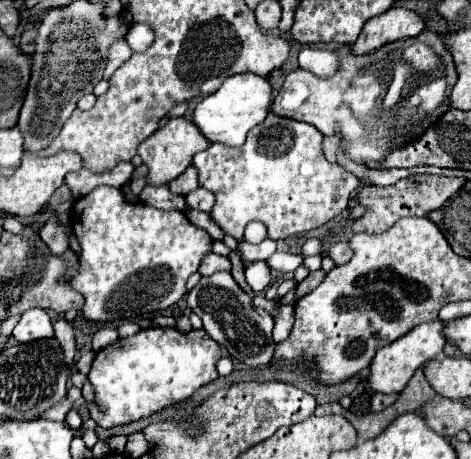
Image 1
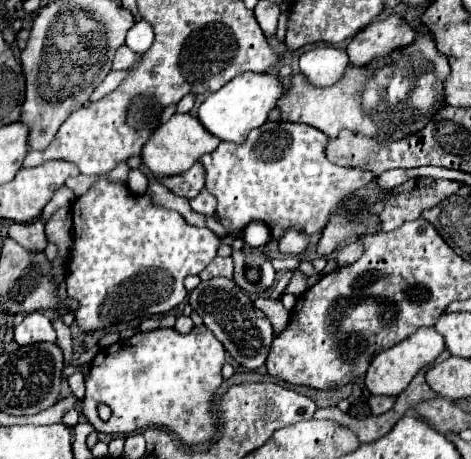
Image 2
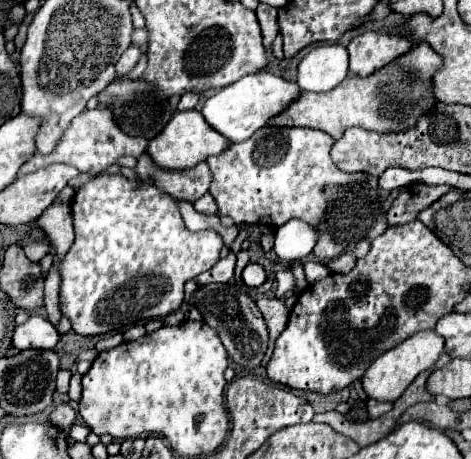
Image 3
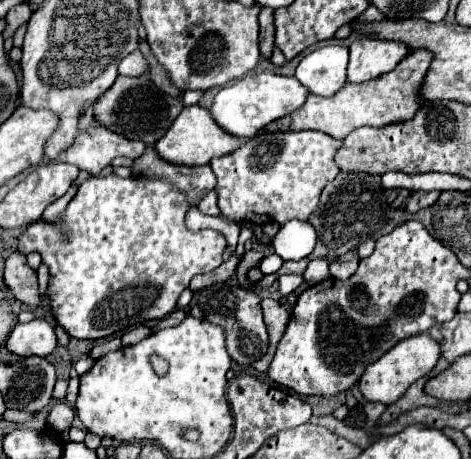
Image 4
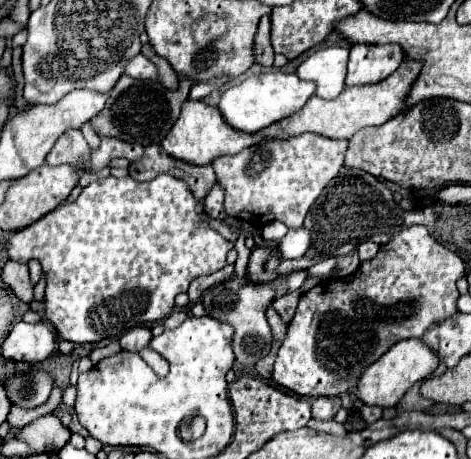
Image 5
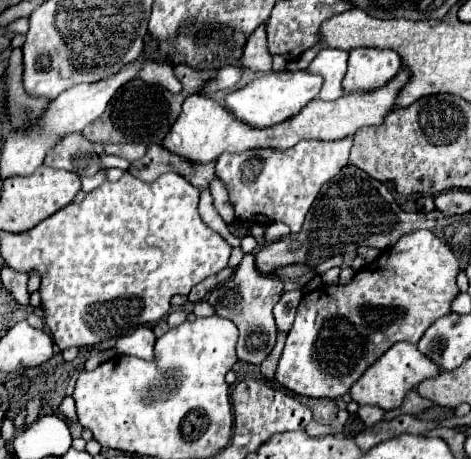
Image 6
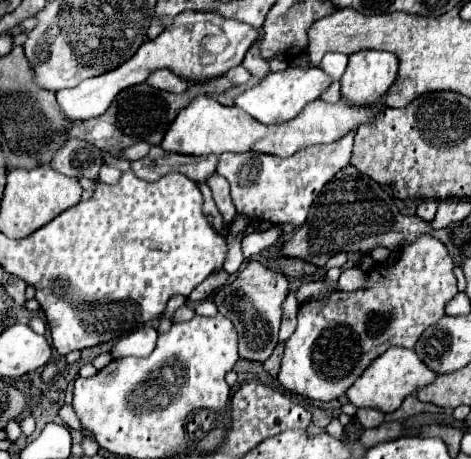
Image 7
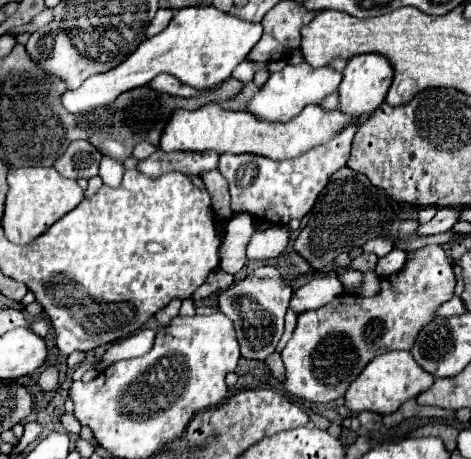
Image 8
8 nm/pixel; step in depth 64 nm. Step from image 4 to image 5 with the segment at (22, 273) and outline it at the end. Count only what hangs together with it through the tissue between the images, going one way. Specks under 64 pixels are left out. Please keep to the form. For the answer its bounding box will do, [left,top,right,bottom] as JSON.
[2,260,34,304]

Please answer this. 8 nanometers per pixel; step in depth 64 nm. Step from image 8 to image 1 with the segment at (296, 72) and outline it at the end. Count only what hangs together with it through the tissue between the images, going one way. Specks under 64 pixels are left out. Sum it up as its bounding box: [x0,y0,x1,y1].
[192,74,272,148]

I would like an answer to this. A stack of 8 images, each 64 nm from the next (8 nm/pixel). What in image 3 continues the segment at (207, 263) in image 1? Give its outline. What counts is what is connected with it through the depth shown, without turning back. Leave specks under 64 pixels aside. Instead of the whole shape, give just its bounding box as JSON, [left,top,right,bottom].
[196,252,236,284]

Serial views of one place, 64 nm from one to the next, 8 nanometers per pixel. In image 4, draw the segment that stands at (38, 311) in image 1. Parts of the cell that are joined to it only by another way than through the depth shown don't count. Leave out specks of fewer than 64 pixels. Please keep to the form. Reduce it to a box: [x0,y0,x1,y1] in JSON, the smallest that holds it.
[6,318,58,356]

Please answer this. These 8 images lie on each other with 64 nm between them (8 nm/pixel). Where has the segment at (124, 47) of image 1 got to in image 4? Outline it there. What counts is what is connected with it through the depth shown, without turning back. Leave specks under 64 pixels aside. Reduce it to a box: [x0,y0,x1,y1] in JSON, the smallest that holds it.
[118,50,148,76]

